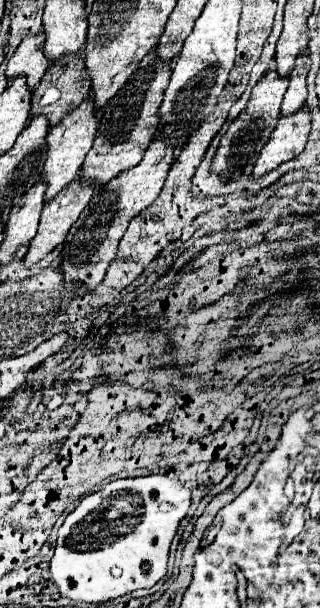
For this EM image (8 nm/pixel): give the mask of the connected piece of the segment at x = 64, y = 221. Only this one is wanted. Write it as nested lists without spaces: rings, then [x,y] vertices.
[[[76,176],[58,196],[54,196],[42,210],[42,220],[38,226],[38,234],[28,246],[28,254],[24,258],[26,266],[34,266],[38,260],[48,256],[60,242],[64,242],[68,230],[78,220],[80,212],[88,206],[94,194],[92,184],[84,184],[80,176]]]

